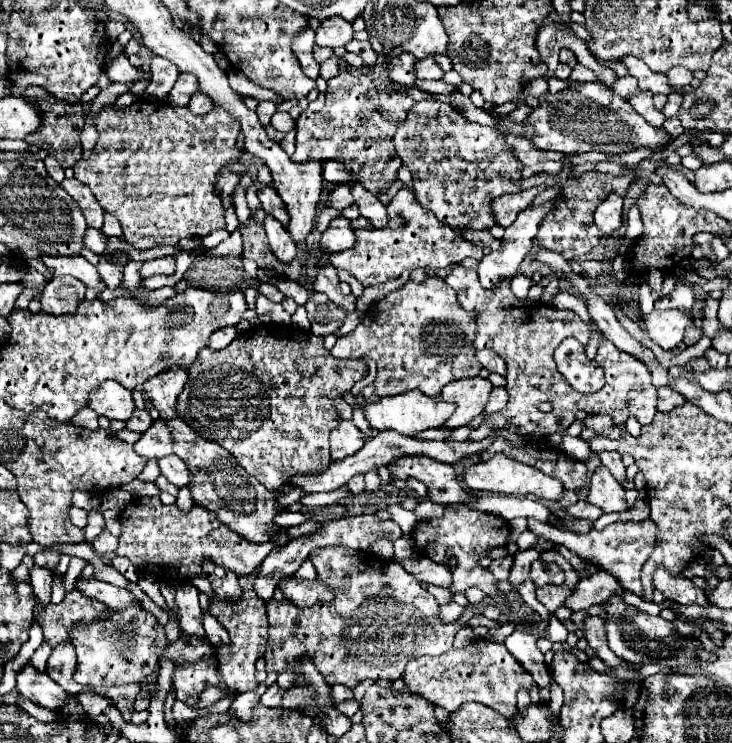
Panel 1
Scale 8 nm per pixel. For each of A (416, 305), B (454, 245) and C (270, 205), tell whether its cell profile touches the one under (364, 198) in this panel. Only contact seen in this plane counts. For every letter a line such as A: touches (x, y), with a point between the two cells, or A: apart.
A: apart
B: touches (387, 216)
C: apart

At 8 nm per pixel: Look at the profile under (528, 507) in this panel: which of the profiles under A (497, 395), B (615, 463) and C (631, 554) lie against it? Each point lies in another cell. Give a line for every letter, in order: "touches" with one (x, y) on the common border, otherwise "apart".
A: apart
B: apart
C: touches (537, 519)

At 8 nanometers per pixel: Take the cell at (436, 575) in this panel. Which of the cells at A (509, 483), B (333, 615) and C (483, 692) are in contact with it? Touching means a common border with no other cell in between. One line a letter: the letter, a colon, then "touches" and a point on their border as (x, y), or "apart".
A: apart
B: touches (409, 572)
C: apart

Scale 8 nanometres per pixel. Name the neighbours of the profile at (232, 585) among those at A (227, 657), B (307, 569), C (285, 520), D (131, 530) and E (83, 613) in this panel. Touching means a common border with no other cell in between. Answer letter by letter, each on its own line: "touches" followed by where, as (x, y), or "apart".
A: touches (231, 601)
B: apart
C: apart
D: touches (219, 566)
E: apart

